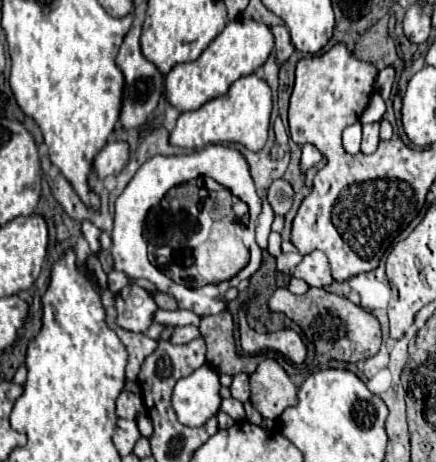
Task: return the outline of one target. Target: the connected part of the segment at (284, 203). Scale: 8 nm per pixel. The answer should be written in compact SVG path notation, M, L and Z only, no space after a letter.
M277 179L271 183L267 199L277 215L285 215L293 205L293 187L285 179Z

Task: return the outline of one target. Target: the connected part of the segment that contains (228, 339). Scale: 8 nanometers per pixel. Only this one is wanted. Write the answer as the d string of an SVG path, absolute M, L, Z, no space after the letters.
M227 311L201 319L201 335L207 343L207 363L221 373L251 373L251 357L239 357L233 339L233 321Z

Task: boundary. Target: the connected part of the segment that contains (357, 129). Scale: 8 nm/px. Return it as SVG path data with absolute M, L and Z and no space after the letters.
M357 121L355 125L351 125L343 131L343 147L347 153L355 155L355 153L359 153L359 145L361 145L361 123Z

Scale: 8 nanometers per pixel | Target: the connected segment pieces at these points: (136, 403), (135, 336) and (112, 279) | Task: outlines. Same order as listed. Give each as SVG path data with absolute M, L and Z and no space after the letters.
M123 391L119 397L117 397L117 415L123 417L123 419L135 419L139 413L145 411L145 405L143 405L143 399L137 397L135 393L131 391Z
M117 329L117 335L129 351L129 361L143 361L145 355L153 353L157 347L157 341L149 339L145 333L131 333L125 329Z
M111 271L107 277L109 277L109 289L111 289L113 293L119 293L125 285L129 285L129 277L127 277L125 273Z

